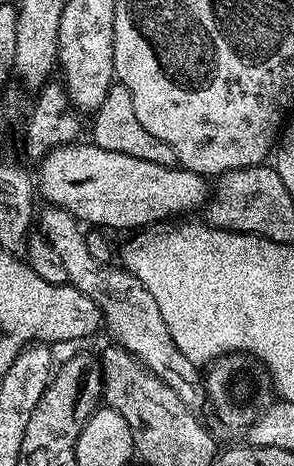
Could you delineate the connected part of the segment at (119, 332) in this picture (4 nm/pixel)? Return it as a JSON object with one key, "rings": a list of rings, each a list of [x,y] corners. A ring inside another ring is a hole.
{"rings":[[[41,207],[38,212],[38,232],[50,242],[54,254],[58,254],[68,275],[68,283],[82,290],[82,294],[89,296],[98,306],[103,327],[106,332],[108,328],[109,334],[116,339],[113,341],[132,356],[137,356],[154,375],[162,378],[162,382],[166,382],[166,386],[170,386],[170,390],[174,390],[174,394],[178,394],[188,408],[200,410],[200,407],[205,407],[206,393],[201,373],[196,373],[199,372],[197,365],[192,364],[190,358],[178,350],[178,346],[174,346],[174,338],[170,338],[170,330],[166,330],[166,321],[162,319],[162,310],[158,310],[158,302],[154,302],[154,294],[142,286],[135,274],[120,266],[96,262],[84,241],[86,232],[81,221],[66,210]]]}

